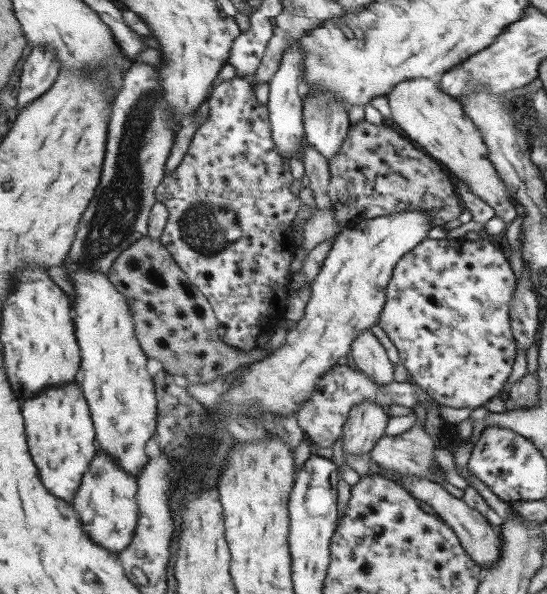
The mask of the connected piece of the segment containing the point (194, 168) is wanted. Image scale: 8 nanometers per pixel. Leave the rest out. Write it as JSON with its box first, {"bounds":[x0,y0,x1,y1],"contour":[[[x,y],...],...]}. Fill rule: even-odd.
{"bounds":[156,77,301,350],"contour":[[[233,77],[231,80],[216,84],[209,97],[209,105],[211,111],[207,122],[196,130],[184,158],[178,167],[165,177],[156,191],[158,201],[165,204],[169,210],[168,224],[164,229],[164,234],[161,236],[161,241],[171,251],[175,261],[179,263],[180,268],[191,279],[191,282],[209,298],[212,309],[219,318],[219,335],[223,342],[240,350],[254,350],[254,348],[258,347],[258,338],[262,334],[281,326],[283,320],[287,318],[288,302],[291,294],[292,274],[290,273],[290,264],[292,264],[294,254],[298,249],[297,231],[293,226],[293,222],[300,210],[301,200],[292,192],[292,184],[294,184],[295,178],[291,171],[291,164],[281,155],[272,138],[268,107],[267,105],[262,106],[258,102],[250,80],[248,78]]]}

